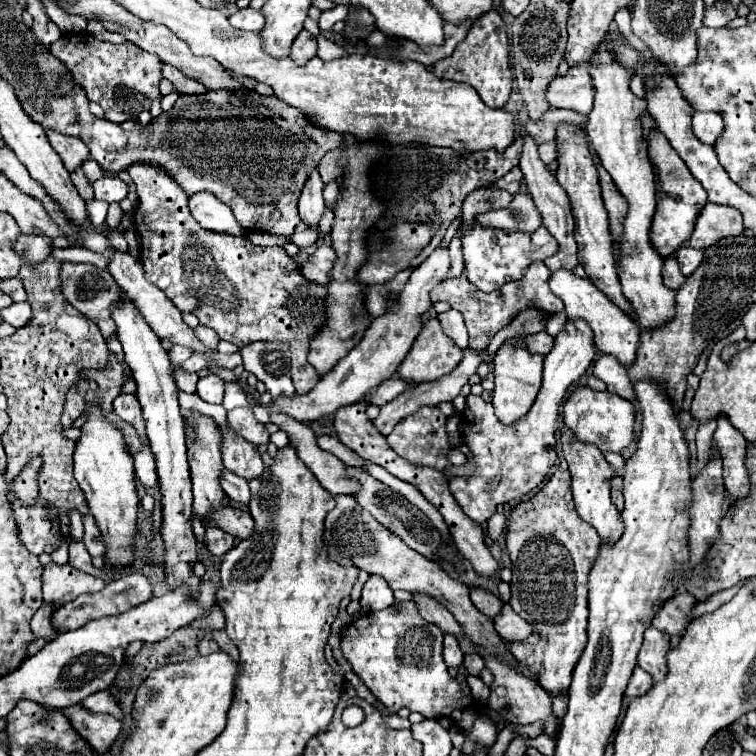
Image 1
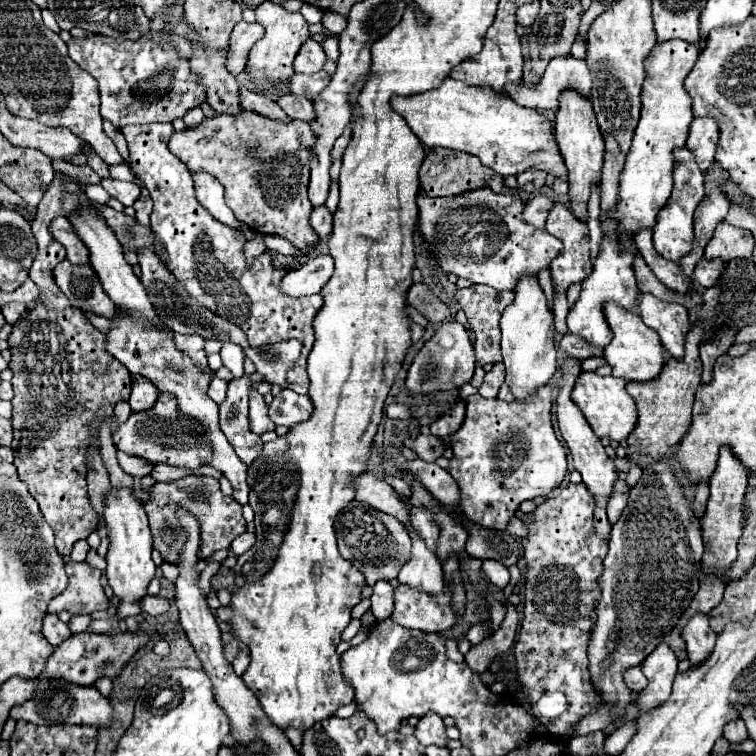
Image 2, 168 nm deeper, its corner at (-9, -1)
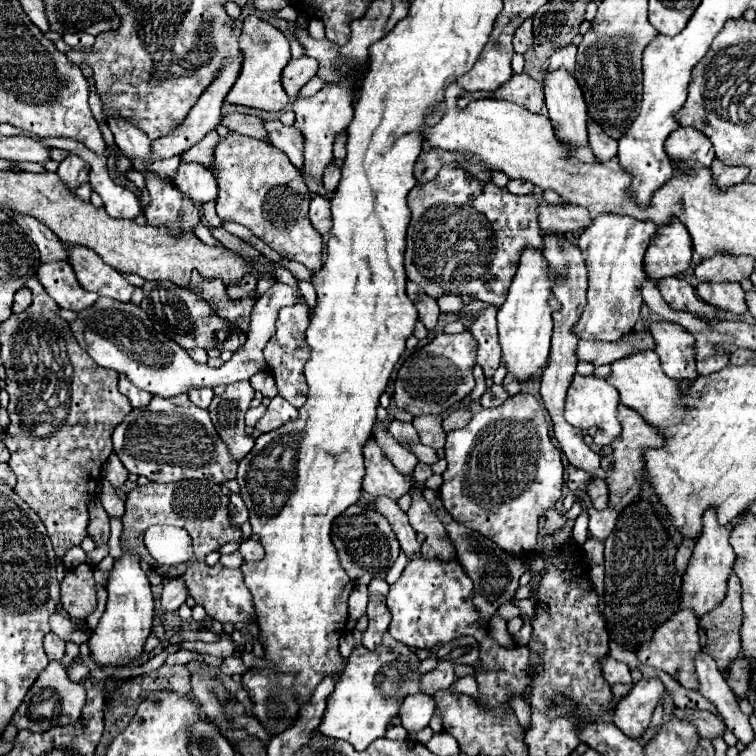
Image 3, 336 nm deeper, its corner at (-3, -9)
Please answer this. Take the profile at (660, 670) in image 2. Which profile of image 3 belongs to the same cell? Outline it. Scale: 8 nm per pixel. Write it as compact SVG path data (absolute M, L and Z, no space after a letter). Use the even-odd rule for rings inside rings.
M658 678L640 680L638 684L634 684L630 694L620 698L620 702L616 704L612 722L628 738L640 738L652 720L654 708L662 692L666 692L666 688Z

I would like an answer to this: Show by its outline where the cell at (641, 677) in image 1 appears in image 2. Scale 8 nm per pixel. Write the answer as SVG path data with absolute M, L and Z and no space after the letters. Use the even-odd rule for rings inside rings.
M640 666L630 668L630 670L626 672L626 684L628 684L628 688L630 688L632 692L642 692L642 688L646 688L648 680L646 680L646 676L642 674Z

